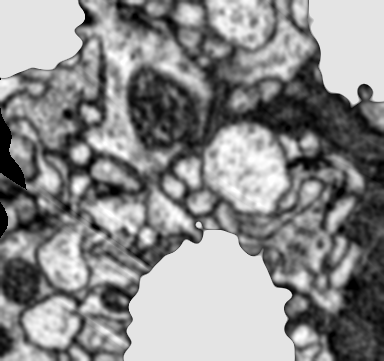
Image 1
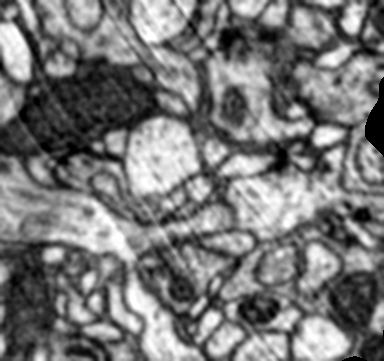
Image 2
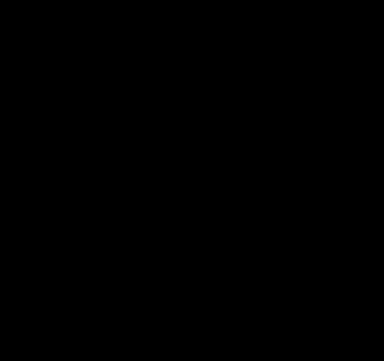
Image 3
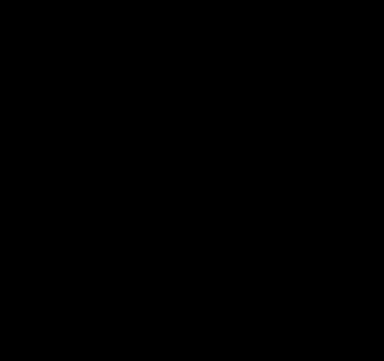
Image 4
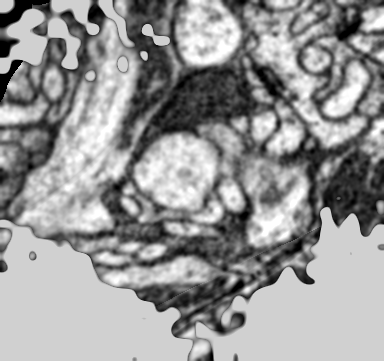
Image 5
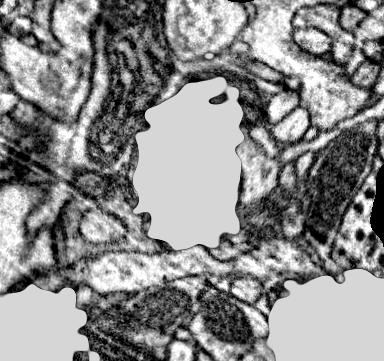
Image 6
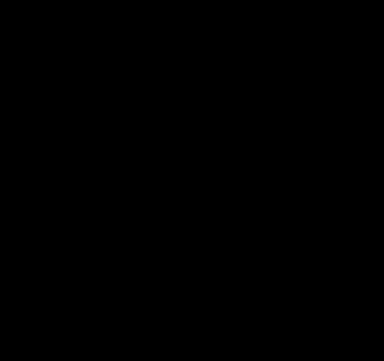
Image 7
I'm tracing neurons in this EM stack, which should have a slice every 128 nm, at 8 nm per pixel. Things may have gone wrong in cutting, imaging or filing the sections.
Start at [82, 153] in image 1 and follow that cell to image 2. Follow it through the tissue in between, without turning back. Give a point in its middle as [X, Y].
[326, 134]

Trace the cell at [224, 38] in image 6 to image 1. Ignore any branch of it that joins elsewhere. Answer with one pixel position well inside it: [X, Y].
[244, 11]

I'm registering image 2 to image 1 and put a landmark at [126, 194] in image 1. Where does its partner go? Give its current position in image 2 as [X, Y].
[268, 186]

